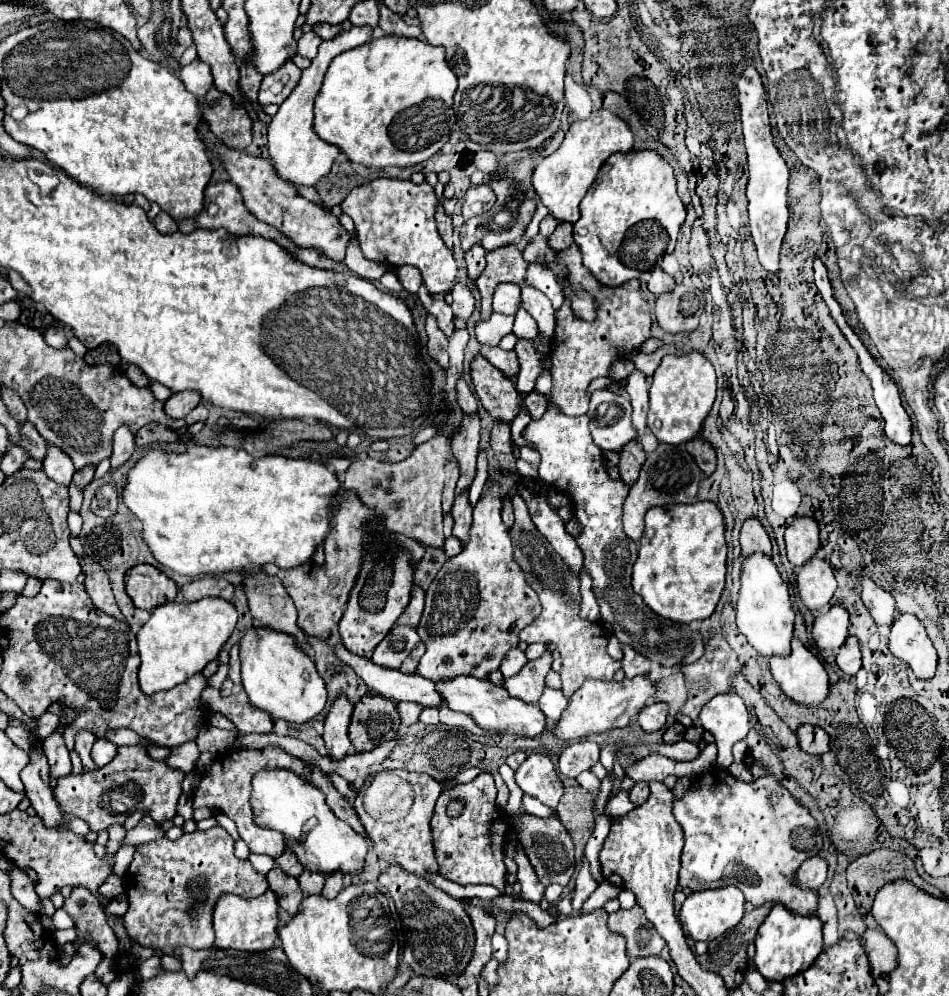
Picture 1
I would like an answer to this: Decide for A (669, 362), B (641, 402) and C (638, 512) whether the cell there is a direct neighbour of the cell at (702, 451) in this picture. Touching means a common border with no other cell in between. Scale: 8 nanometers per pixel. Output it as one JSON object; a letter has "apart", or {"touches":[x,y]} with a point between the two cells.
{"A":{"touches":[692,438]},"B":"apart","C":{"touches":[694,460]}}

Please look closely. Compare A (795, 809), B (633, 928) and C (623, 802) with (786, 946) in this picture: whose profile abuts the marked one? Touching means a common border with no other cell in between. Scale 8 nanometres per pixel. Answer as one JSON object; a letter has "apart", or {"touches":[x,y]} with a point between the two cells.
{"A":{"touches":[793,910]},"B":"apart","C":"apart"}

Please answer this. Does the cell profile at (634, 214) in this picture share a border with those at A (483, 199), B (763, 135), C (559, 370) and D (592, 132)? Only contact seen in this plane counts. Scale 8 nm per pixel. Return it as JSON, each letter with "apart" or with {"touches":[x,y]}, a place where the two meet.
{"A":"apart","B":"apart","C":{"touches":[594,275]},"D":{"touches":[595,178]}}

